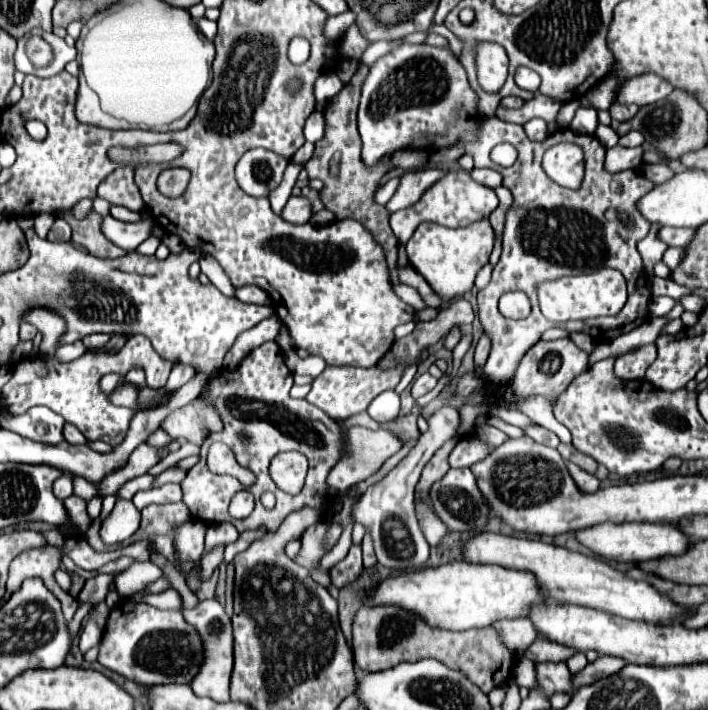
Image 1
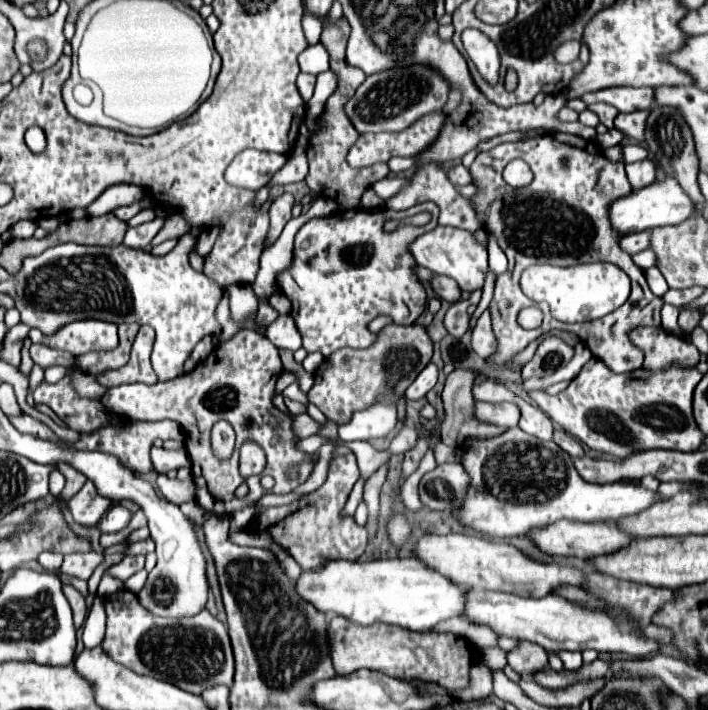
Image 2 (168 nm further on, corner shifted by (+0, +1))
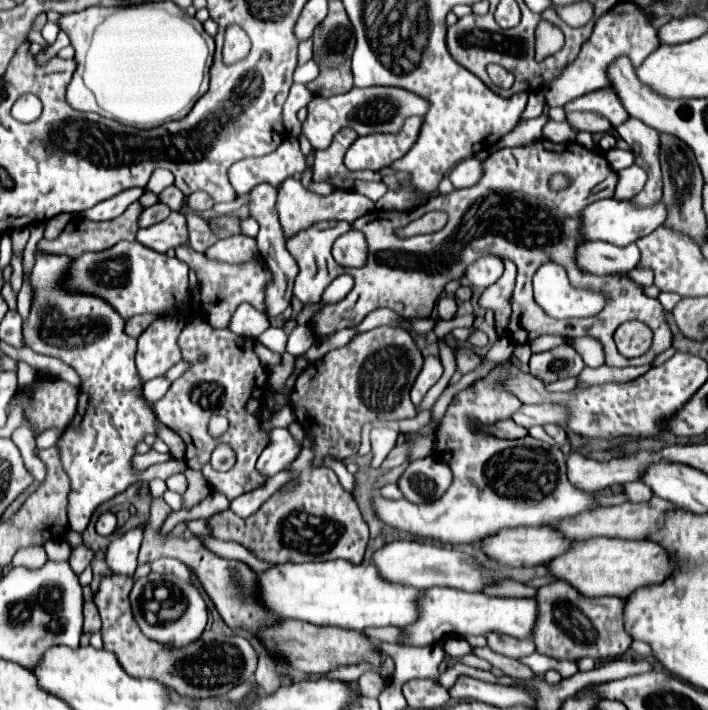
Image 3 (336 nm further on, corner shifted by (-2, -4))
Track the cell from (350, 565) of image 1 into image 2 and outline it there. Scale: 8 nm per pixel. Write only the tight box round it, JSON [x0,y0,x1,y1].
[251,453,367,569]

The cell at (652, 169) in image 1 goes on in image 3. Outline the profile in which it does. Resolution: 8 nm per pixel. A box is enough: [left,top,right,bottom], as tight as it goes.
[613,166,645,200]

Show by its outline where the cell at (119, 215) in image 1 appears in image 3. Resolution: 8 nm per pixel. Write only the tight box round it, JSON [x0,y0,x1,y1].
[141,202,171,228]

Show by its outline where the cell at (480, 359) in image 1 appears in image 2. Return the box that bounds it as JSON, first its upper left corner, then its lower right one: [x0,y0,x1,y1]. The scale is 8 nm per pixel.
[441,369,503,445]

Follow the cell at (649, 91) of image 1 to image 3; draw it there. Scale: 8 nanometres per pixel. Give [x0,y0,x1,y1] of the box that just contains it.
[563,88,629,126]

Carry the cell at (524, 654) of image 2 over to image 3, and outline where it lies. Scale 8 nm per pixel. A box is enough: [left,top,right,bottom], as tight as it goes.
[485,632,535,658]

